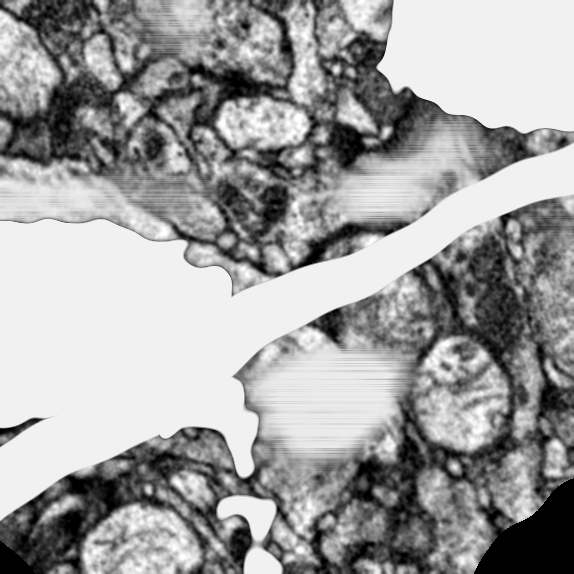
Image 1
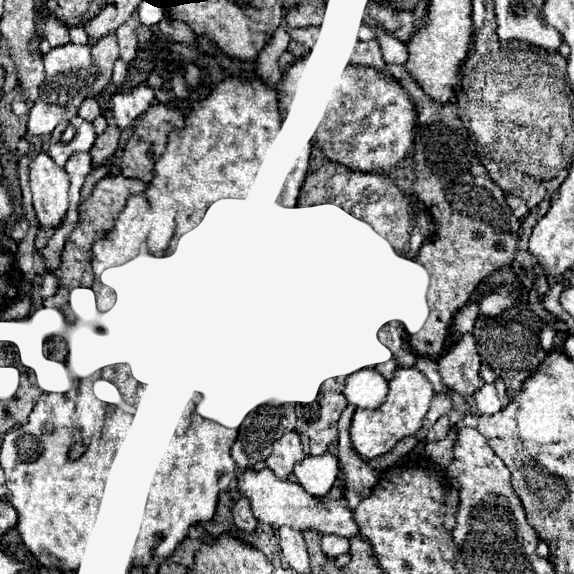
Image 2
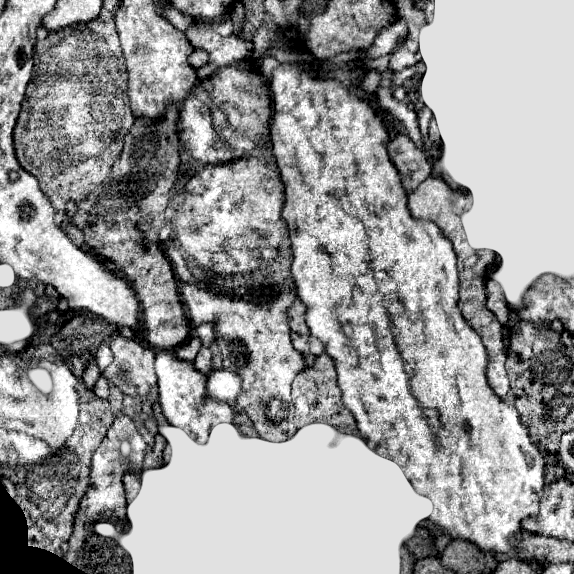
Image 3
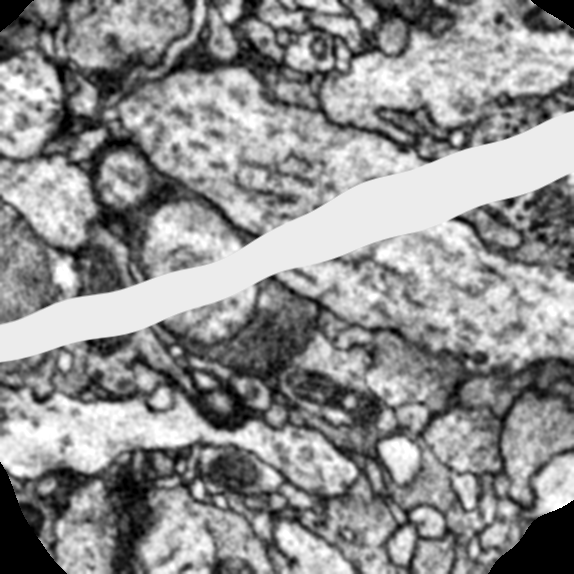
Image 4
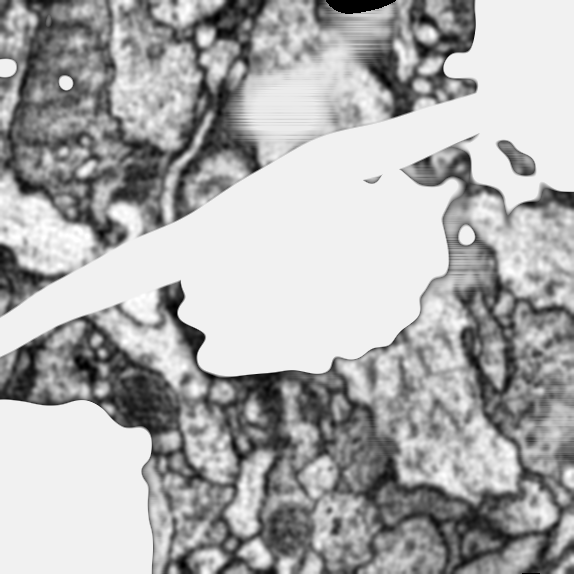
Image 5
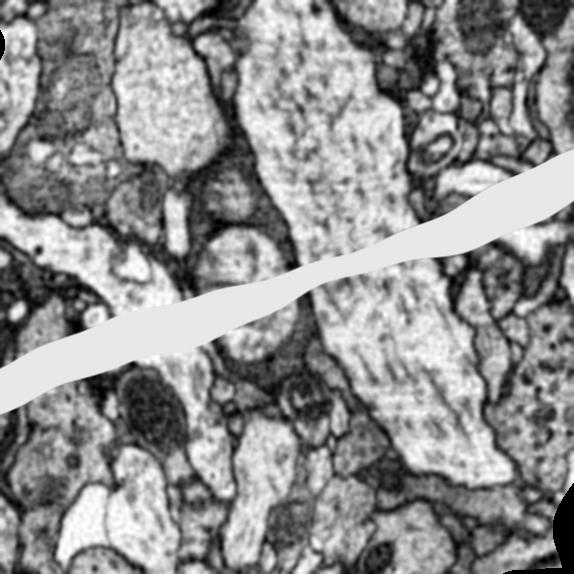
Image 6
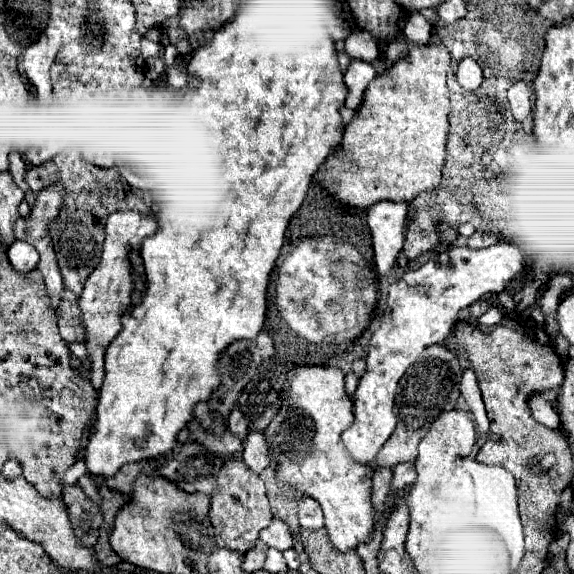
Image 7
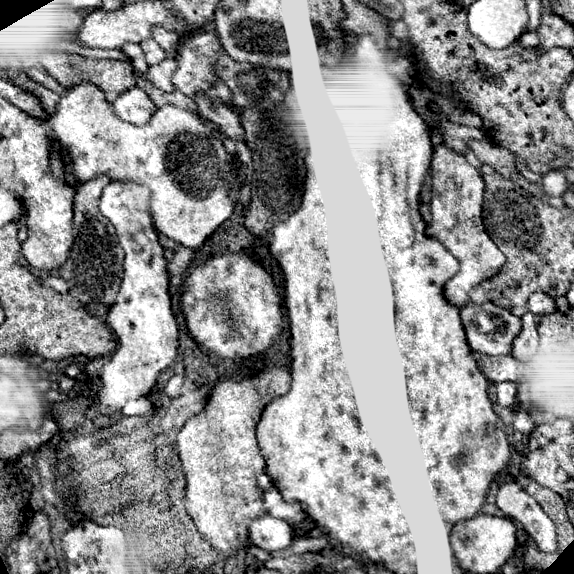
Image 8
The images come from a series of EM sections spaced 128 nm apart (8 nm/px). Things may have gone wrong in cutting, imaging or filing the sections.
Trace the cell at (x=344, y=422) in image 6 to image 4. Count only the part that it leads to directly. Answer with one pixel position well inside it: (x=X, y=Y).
(x=355, y=335)

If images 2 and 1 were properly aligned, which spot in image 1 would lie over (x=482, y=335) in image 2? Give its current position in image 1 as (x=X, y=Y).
(x=379, y=113)

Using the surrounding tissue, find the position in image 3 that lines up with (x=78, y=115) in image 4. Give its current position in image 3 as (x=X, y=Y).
(x=238, y=34)

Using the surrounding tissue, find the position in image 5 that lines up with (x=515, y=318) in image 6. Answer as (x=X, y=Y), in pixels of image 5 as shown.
(x=510, y=304)

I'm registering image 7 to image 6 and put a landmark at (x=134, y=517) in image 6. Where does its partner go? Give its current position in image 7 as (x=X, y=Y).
(x=450, y=488)

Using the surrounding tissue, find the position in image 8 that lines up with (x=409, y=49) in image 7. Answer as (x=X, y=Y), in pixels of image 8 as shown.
(x=259, y=561)

